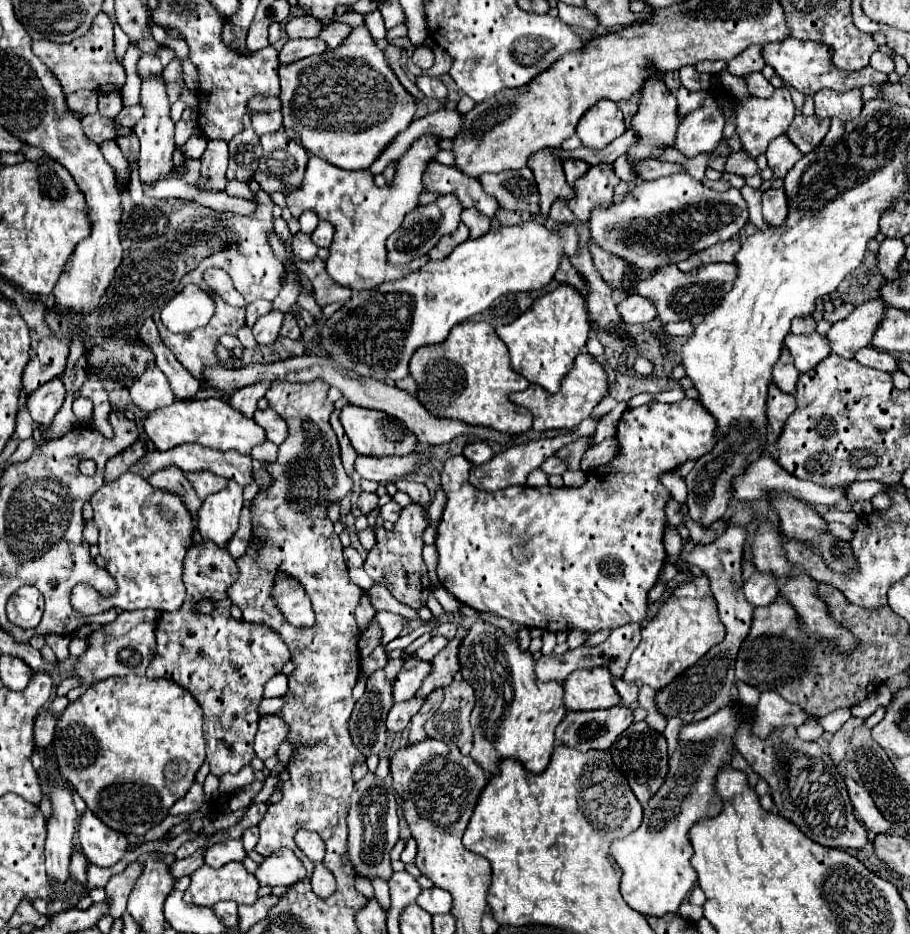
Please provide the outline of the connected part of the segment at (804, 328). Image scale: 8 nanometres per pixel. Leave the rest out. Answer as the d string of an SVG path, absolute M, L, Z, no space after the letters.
M812 316L792 320L792 328L790 328L792 334L812 334L814 330L816 330L816 322Z

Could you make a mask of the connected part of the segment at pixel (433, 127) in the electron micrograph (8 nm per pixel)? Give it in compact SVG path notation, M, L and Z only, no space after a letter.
M440 108L424 118L414 120L412 126L408 126L408 130L404 130L404 134L400 134L400 138L396 138L396 142L392 142L392 146L388 146L388 150L384 150L384 154L370 166L370 172L380 174L390 162L398 162L400 154L404 154L404 150L408 150L408 146L422 134L454 138L462 130L462 124L464 116L454 108Z

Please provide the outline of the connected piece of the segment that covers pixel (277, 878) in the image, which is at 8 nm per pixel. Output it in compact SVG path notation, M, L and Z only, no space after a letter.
M282 848L270 854L260 864L260 868L256 870L256 878L260 886L294 886L296 882L306 878L306 870L292 850Z

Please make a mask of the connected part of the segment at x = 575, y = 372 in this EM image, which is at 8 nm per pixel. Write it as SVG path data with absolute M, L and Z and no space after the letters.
M578 354L574 360L574 368L568 372L568 376L562 380L562 388L556 394L550 394L542 386L530 384L524 392L512 392L510 400L514 404L520 404L528 408L534 416L534 430L546 432L546 430L572 430L578 426L584 418L590 416L592 408L608 394L606 388L606 374L602 366L590 356L590 354Z

